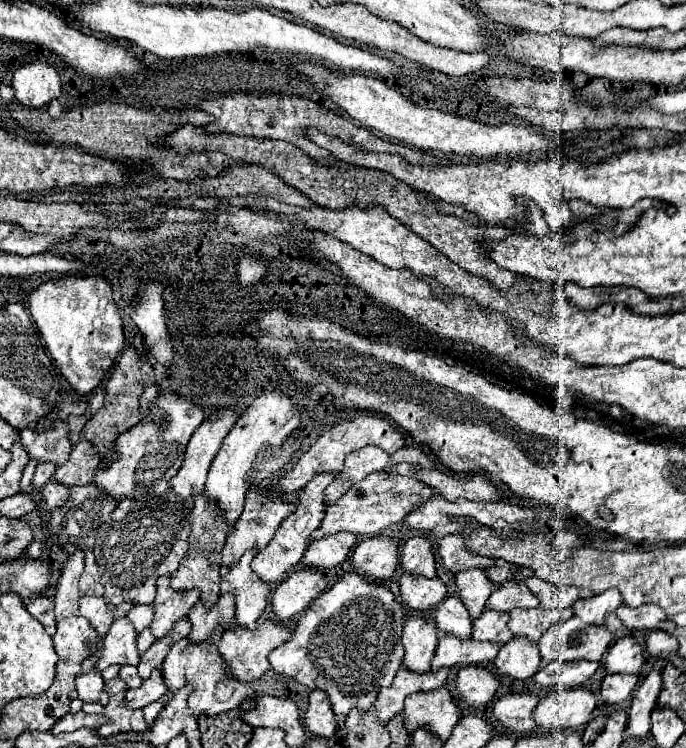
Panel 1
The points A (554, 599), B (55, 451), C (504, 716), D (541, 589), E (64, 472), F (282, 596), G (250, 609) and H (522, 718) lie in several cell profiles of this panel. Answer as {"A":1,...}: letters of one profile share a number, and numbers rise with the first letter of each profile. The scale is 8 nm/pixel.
{"A":1,"B":2,"C":3,"D":1,"E":4,"F":5,"G":6,"H":3}

